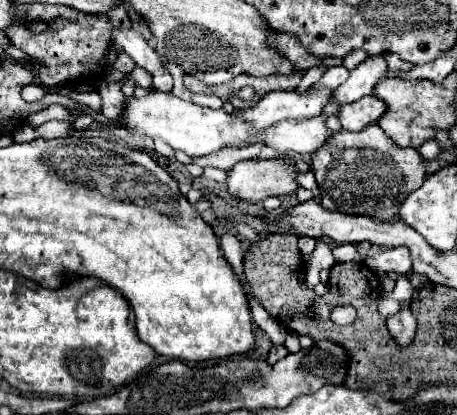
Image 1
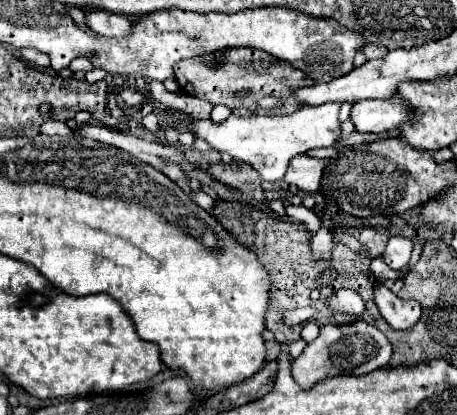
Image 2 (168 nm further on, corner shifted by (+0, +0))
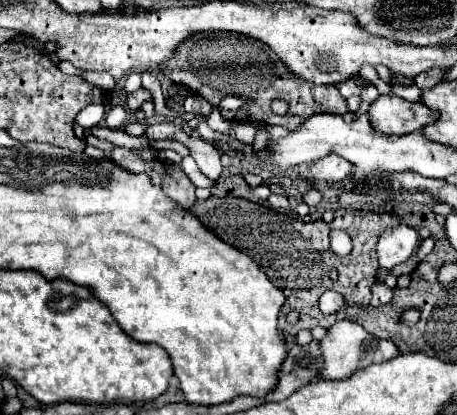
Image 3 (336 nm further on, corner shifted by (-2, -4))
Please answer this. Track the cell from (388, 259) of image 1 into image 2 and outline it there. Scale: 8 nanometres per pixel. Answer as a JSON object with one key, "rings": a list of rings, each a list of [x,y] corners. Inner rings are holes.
{"rings":[[[392,235],[382,257],[384,257],[388,267],[402,269],[408,265],[410,253],[412,253],[412,241],[408,237],[402,237],[402,235]]]}

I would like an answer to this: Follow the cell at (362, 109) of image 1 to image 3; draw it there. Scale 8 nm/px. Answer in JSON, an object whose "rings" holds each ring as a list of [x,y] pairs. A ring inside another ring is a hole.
{"rings":[[[394,93],[380,95],[368,107],[368,121],[372,129],[386,135],[408,135],[434,123],[438,113],[422,103],[406,101]]]}

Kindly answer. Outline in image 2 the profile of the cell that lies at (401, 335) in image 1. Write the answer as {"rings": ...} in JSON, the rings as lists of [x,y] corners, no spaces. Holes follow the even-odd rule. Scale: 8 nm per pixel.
{"rings":[[[382,281],[374,287],[374,303],[394,329],[410,329],[420,319],[420,303],[396,297]]]}

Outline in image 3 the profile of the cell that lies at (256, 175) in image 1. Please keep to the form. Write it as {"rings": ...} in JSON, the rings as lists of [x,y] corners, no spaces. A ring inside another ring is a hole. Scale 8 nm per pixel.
{"rings":[[[328,155],[312,165],[312,177],[326,183],[340,183],[352,173],[352,169],[354,165],[350,165],[350,161],[346,161],[344,157]]]}

